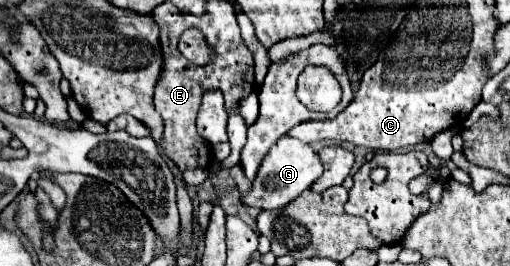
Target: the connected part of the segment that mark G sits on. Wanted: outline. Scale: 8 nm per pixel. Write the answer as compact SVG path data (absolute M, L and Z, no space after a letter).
M280 137L278 143L268 151L266 159L262 161L262 167L258 169L258 175L252 183L252 191L242 199L244 205L248 207L258 207L258 209L280 209L286 207L286 203L294 201L302 191L310 189L316 179L320 179L324 173L322 159L318 157L316 149L308 143L302 143L296 137Z

